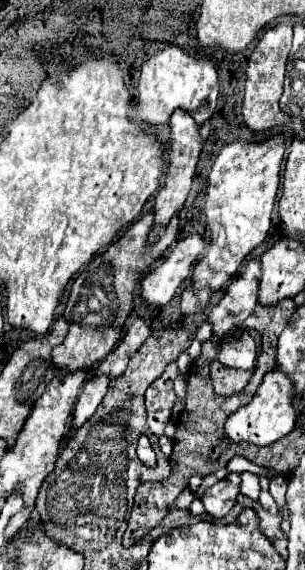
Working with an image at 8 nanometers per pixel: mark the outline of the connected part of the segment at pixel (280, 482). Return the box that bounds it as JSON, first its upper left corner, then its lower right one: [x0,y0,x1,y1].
[270,474,288,510]

